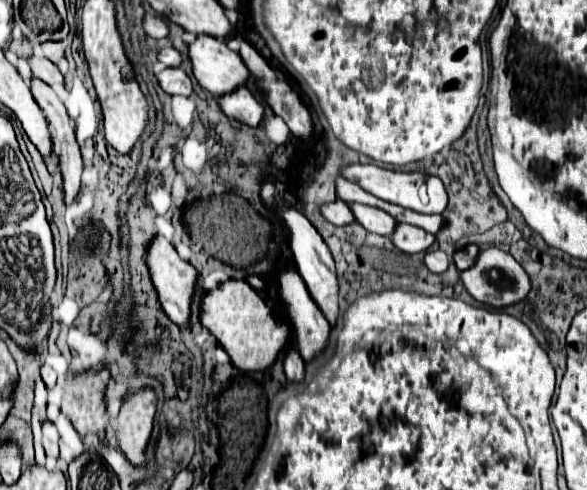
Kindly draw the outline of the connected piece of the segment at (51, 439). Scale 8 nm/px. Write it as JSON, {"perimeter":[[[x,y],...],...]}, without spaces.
{"perimeter":[[[44,422],[44,426],[42,426],[42,442],[44,442],[46,456],[50,460],[58,460],[56,456],[60,456],[60,434],[54,428],[52,422]]]}

